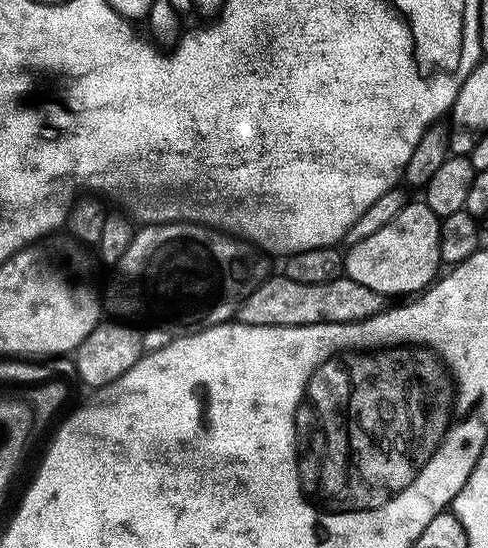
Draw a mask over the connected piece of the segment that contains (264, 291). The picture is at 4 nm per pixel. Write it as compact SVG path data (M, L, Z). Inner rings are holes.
M267 276L242 302L237 321L249 326L311 326L321 322L363 322L384 309L383 295L356 284L356 280L340 277L324 284L296 284L296 280Z

